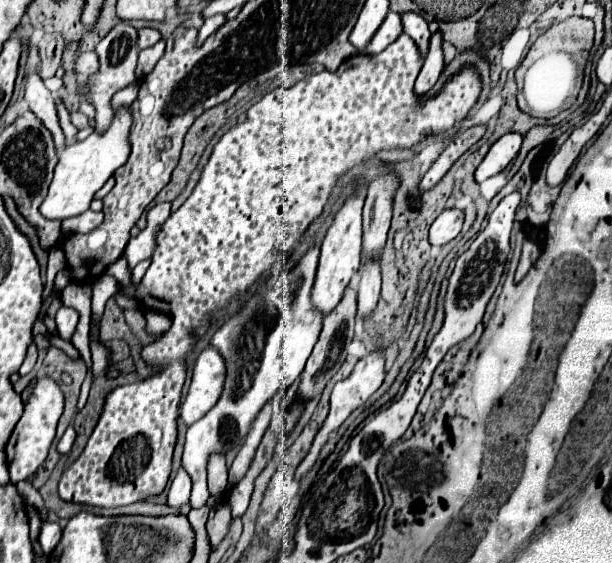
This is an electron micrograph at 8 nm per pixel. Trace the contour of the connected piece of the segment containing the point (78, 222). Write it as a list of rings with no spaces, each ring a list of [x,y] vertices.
[[[87,210],[83,212],[81,216],[75,216],[75,218],[69,218],[69,220],[63,220],[63,230],[73,230],[73,233],[87,234],[91,230],[95,230],[103,220],[103,212],[93,212],[93,210]]]

